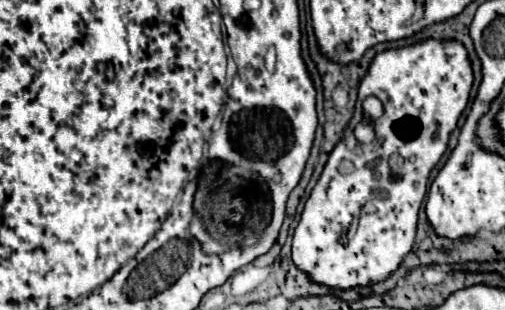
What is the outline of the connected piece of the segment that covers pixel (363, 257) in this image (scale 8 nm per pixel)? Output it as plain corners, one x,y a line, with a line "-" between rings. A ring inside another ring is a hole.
426,40
416,46
386,50
374,58
368,76
360,84
358,100
376,96
384,104
384,116
374,124
376,138
384,140
378,150
378,164
366,168
366,148
354,138
354,124
362,120
362,110
356,110
344,140
332,150
294,230
292,260
314,284
346,292
356,286
382,282
400,268
412,252
418,210
426,194
430,170
442,158
450,132
468,104
472,80
468,52
454,40
-
392,156
402,158
400,168
390,166
-
342,160
350,160
354,170
342,174
-
368,202
374,204
376,212
364,216
362,208
-
354,220
358,220
358,228
348,240

